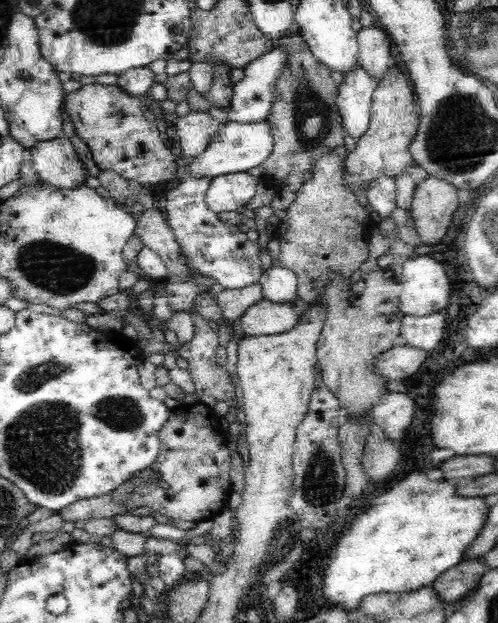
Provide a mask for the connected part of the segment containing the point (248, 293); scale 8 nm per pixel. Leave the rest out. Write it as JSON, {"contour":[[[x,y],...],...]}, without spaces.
{"contour":[[[259,281],[242,289],[224,289],[218,294],[217,301],[223,310],[222,316],[224,316],[224,321],[220,323],[217,330],[220,345],[218,345],[218,349],[214,351],[214,357],[212,357],[212,362],[214,362],[216,366],[225,365],[227,357],[225,347],[232,337],[229,327],[232,326],[232,323],[240,318],[241,314],[244,314],[250,306],[257,305],[263,297],[263,289]]]}

